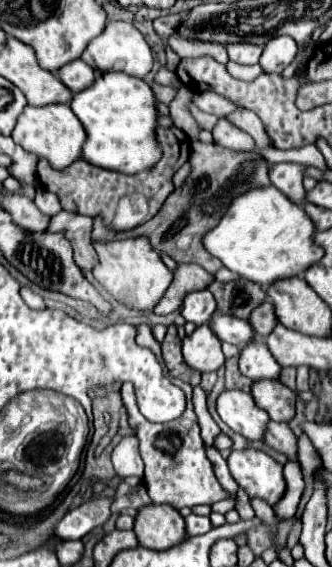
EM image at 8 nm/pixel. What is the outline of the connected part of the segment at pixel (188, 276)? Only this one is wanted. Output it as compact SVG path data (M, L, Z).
M179 264L179 268L175 270L173 276L175 278L173 278L171 288L167 288L165 298L161 298L161 302L153 310L155 314L171 314L171 312L175 312L189 292L203 290L215 280L199 264Z

